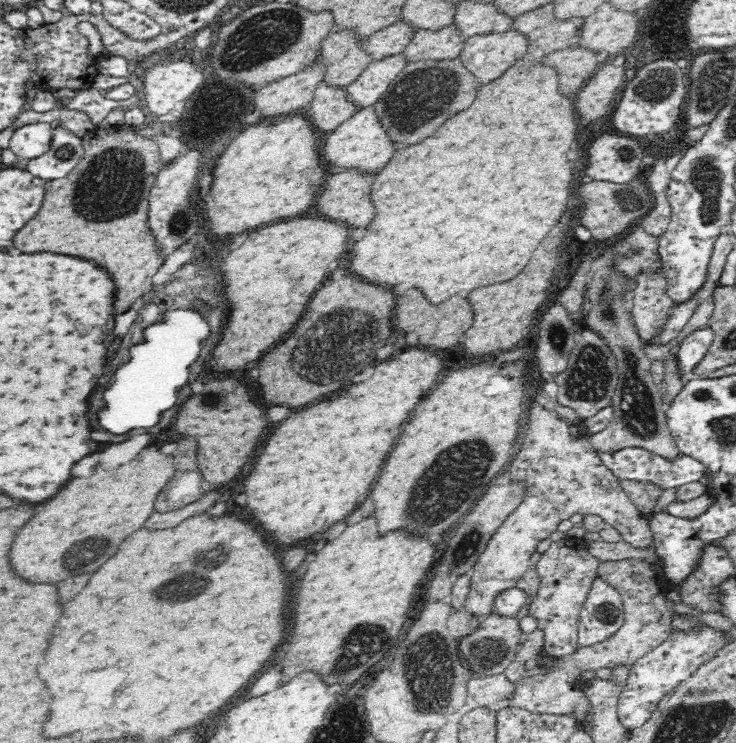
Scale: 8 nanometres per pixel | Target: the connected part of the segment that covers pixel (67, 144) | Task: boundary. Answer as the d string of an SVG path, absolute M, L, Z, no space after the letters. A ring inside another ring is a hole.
M55 124L52 148L40 158L30 160L27 172L44 181L64 178L84 156L85 142L82 136L76 136L66 127Z

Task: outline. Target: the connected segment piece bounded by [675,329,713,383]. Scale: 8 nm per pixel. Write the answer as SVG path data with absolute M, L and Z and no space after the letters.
M702 329L690 334L680 344L675 353L675 361L677 362L677 373L681 375L684 383L695 377L698 364L708 354L712 341L713 331L711 329Z

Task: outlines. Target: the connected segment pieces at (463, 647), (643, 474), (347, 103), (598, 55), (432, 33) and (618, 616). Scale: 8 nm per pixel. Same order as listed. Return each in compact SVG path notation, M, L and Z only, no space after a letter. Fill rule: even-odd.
M492 613L481 619L479 626L470 635L460 640L459 650L467 665L477 676L494 676L505 673L507 666L515 660L524 640L524 630L517 615Z
M626 448L620 453L602 455L600 458L619 479L652 481L664 488L678 488L683 484L699 481L704 475L710 473L710 467L708 465L680 451L677 452L676 456L665 457L649 449Z
M326 79L318 84L314 98L307 106L310 119L314 119L318 129L327 134L356 114L358 109L359 106L348 95L348 87L332 85Z
M576 44L546 55L541 62L558 67L566 94L578 94L605 60L604 52Z
M454 20L435 29L419 28L403 52L408 55L410 61L454 58L462 54L468 39L460 29L458 21Z
M600 577L594 580L583 604L588 612L582 612L580 618L580 646L590 646L613 635L623 623L623 604L618 589Z

